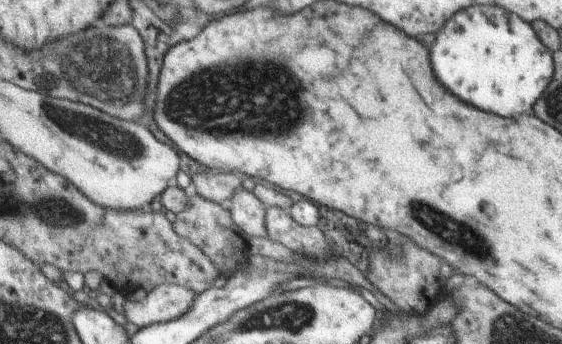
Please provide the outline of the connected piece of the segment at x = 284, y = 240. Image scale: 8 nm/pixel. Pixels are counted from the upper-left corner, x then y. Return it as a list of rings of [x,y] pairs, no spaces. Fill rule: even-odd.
[[[266,207],[264,225],[269,240],[280,243],[288,250],[304,253],[319,262],[328,260],[324,257],[326,240],[317,227],[303,227],[292,221],[290,214],[280,207]],[[320,234],[320,236],[318,236]]]

